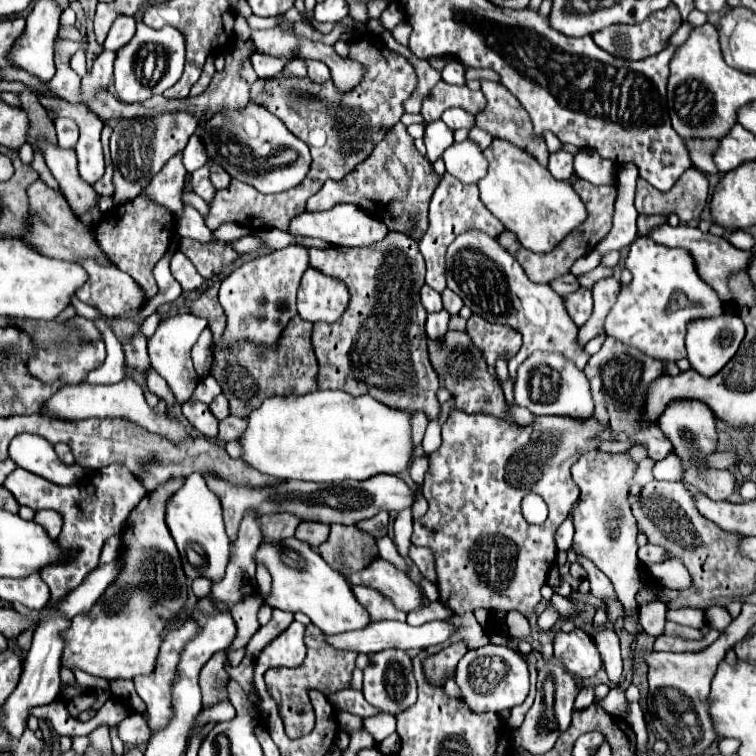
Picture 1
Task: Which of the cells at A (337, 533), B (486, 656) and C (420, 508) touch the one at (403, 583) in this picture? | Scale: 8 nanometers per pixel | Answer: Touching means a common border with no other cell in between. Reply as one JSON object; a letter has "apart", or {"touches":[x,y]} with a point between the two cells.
{"A":{"touches":[364,568]},"B":"apart","C":"apart"}

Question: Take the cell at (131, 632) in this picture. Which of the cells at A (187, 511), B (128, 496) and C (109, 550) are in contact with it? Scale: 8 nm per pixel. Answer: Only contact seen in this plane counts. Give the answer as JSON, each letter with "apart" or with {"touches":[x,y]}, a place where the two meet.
{"A":{"touches":[171,533]},"B":{"touches":[131,511]},"C":{"touches":[120,546]}}

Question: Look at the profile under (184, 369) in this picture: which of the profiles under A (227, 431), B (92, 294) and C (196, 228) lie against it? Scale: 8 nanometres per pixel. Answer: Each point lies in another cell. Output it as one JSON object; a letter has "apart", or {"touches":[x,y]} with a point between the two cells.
{"A":"apart","B":"apart","C":"apart"}

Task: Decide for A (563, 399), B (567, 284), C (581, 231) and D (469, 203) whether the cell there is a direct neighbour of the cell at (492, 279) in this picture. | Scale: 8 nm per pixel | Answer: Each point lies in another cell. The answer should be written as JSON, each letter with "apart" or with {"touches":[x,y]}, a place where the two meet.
{"A":{"touches":[549,351]},"B":{"touches":[555,291]},"C":{"touches":[519,264]},"D":{"touches":[451,243]}}

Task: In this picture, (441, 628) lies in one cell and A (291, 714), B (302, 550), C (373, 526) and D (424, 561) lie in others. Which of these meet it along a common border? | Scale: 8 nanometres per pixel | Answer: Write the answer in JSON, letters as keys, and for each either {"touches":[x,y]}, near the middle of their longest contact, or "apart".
{"A":{"touches":[338,648]},"B":{"touches":[346,630]},"C":"apart","D":"apart"}

